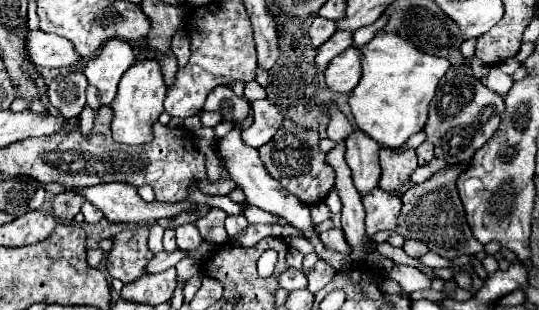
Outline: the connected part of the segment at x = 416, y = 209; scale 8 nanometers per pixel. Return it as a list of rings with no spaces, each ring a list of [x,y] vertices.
[[[448,165],[446,169],[434,173],[422,185],[412,185],[402,195],[402,209],[398,215],[396,229],[376,233],[374,241],[384,243],[384,241],[388,241],[388,237],[392,233],[398,233],[404,239],[420,239],[422,243],[428,245],[430,251],[438,253],[440,257],[452,259],[452,261],[468,257],[468,255],[484,253],[484,245],[474,239],[474,235],[466,223],[464,207],[462,207],[462,201],[458,197],[458,191],[456,191],[456,177],[460,175],[460,171],[462,169],[458,165]]]

